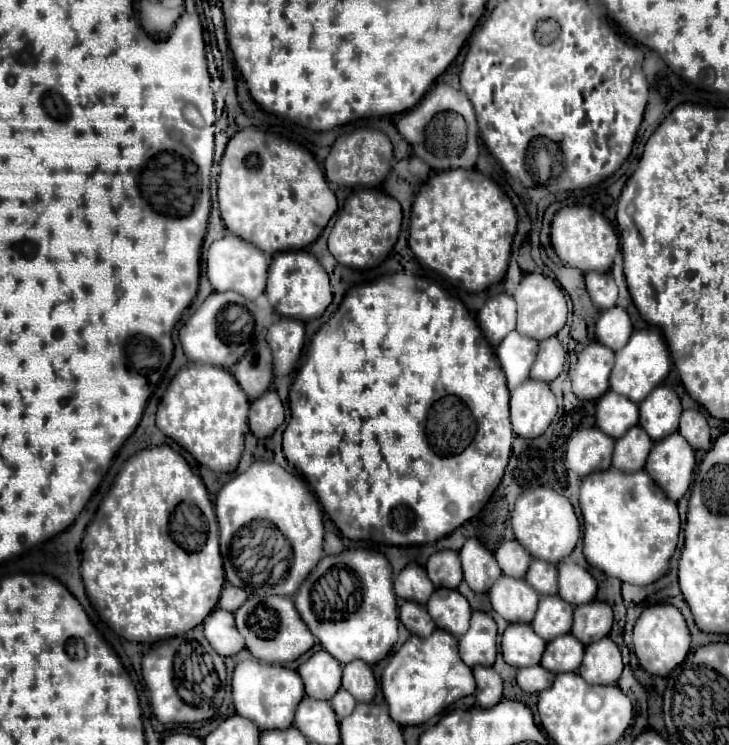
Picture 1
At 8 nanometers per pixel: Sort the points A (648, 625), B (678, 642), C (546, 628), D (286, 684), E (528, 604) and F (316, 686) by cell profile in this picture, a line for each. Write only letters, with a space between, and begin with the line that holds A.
A B
C
D
E
F

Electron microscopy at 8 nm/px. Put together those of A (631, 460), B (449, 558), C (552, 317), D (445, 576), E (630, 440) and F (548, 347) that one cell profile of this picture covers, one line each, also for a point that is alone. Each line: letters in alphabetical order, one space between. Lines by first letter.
A E
B D
C
F

